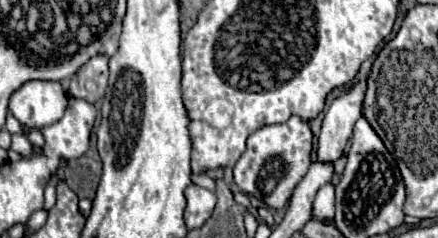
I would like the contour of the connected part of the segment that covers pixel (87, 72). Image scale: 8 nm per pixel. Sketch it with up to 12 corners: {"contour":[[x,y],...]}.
{"contour":[[108,57],[72,77],[68,95],[96,103],[108,87]]}

